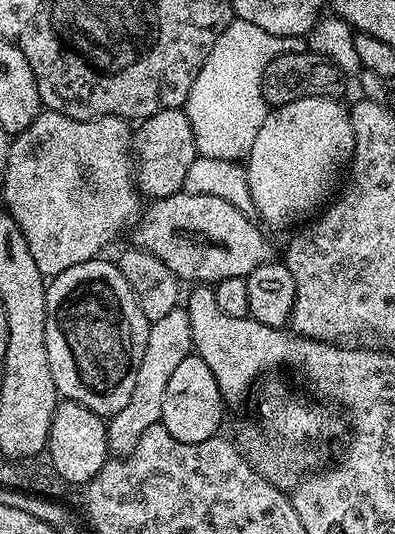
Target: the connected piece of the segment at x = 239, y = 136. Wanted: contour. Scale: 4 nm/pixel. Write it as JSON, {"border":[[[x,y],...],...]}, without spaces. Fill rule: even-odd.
{"border":[[[239,18],[223,29],[211,53],[207,53],[207,61],[203,61],[203,69],[199,69],[199,77],[195,77],[183,108],[195,133],[198,155],[232,163],[248,160],[255,136],[263,129],[263,121],[271,110],[263,97],[263,73],[275,57],[288,51],[303,53],[307,50],[305,42],[304,38],[280,39]]]}

